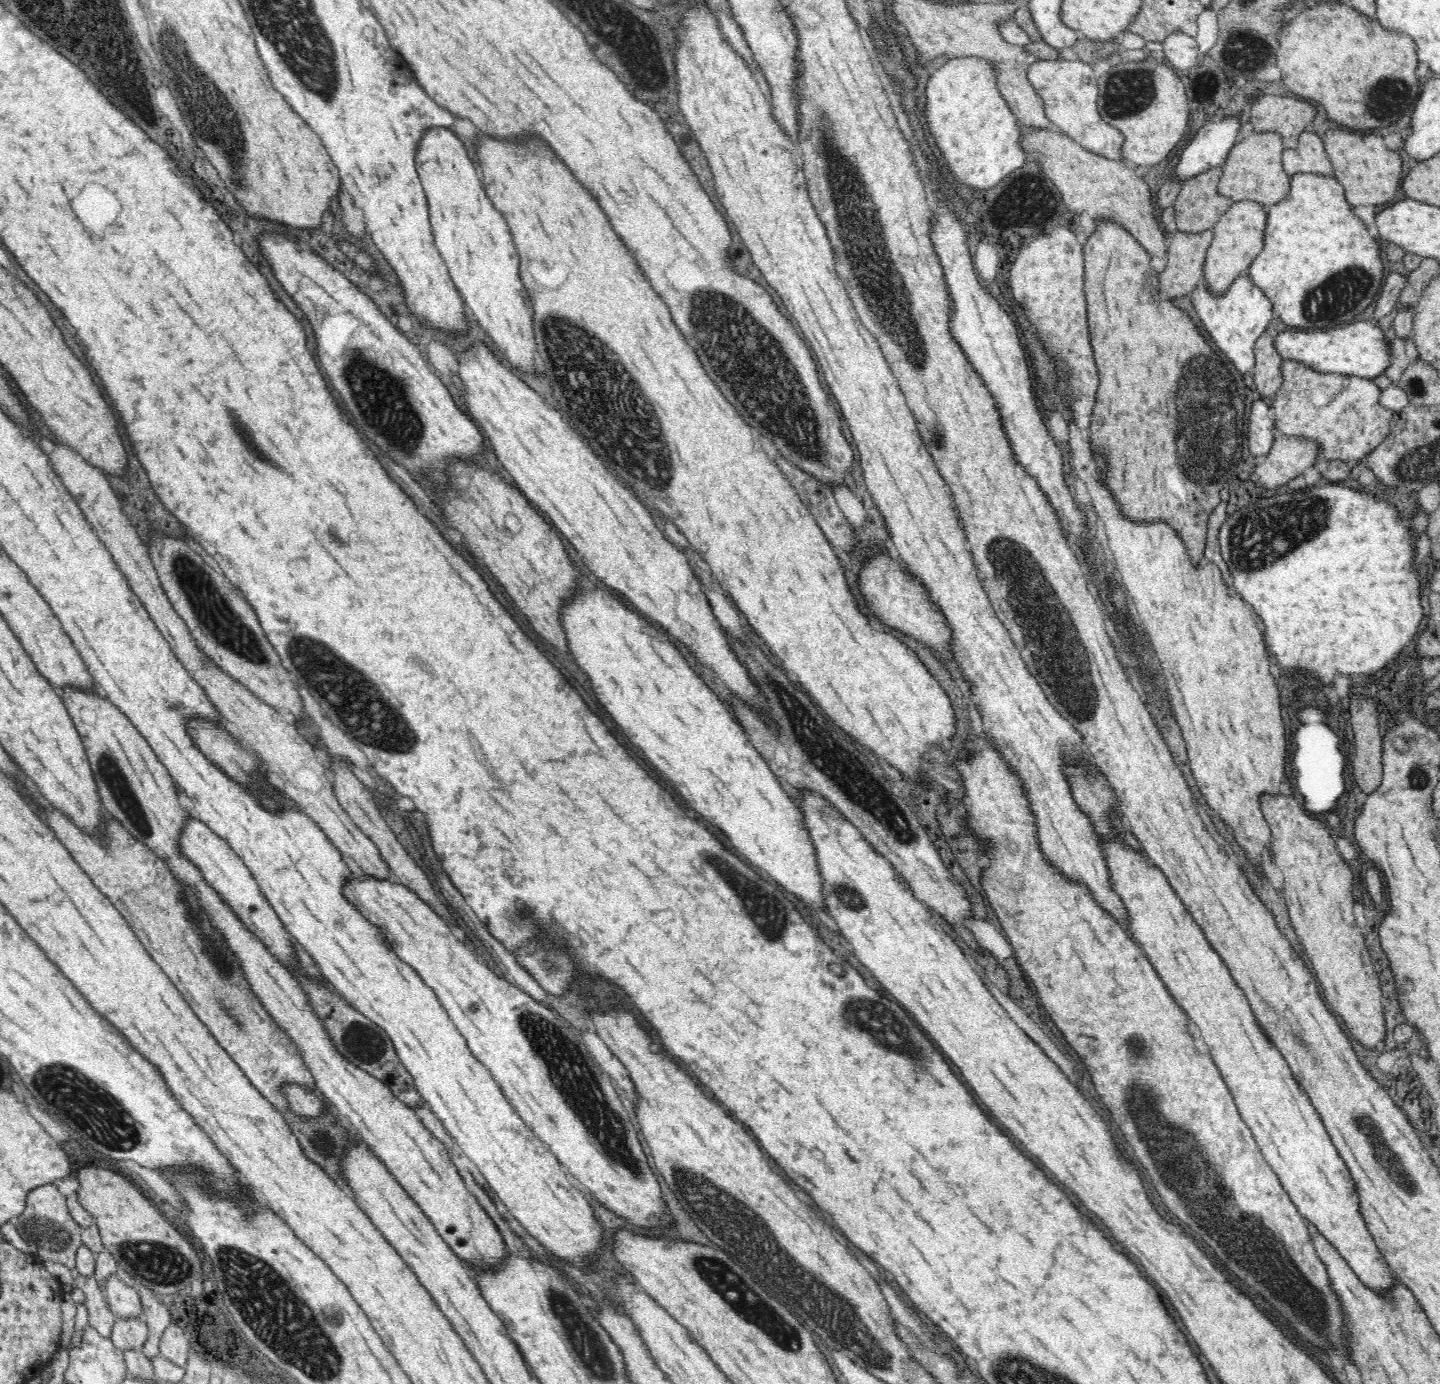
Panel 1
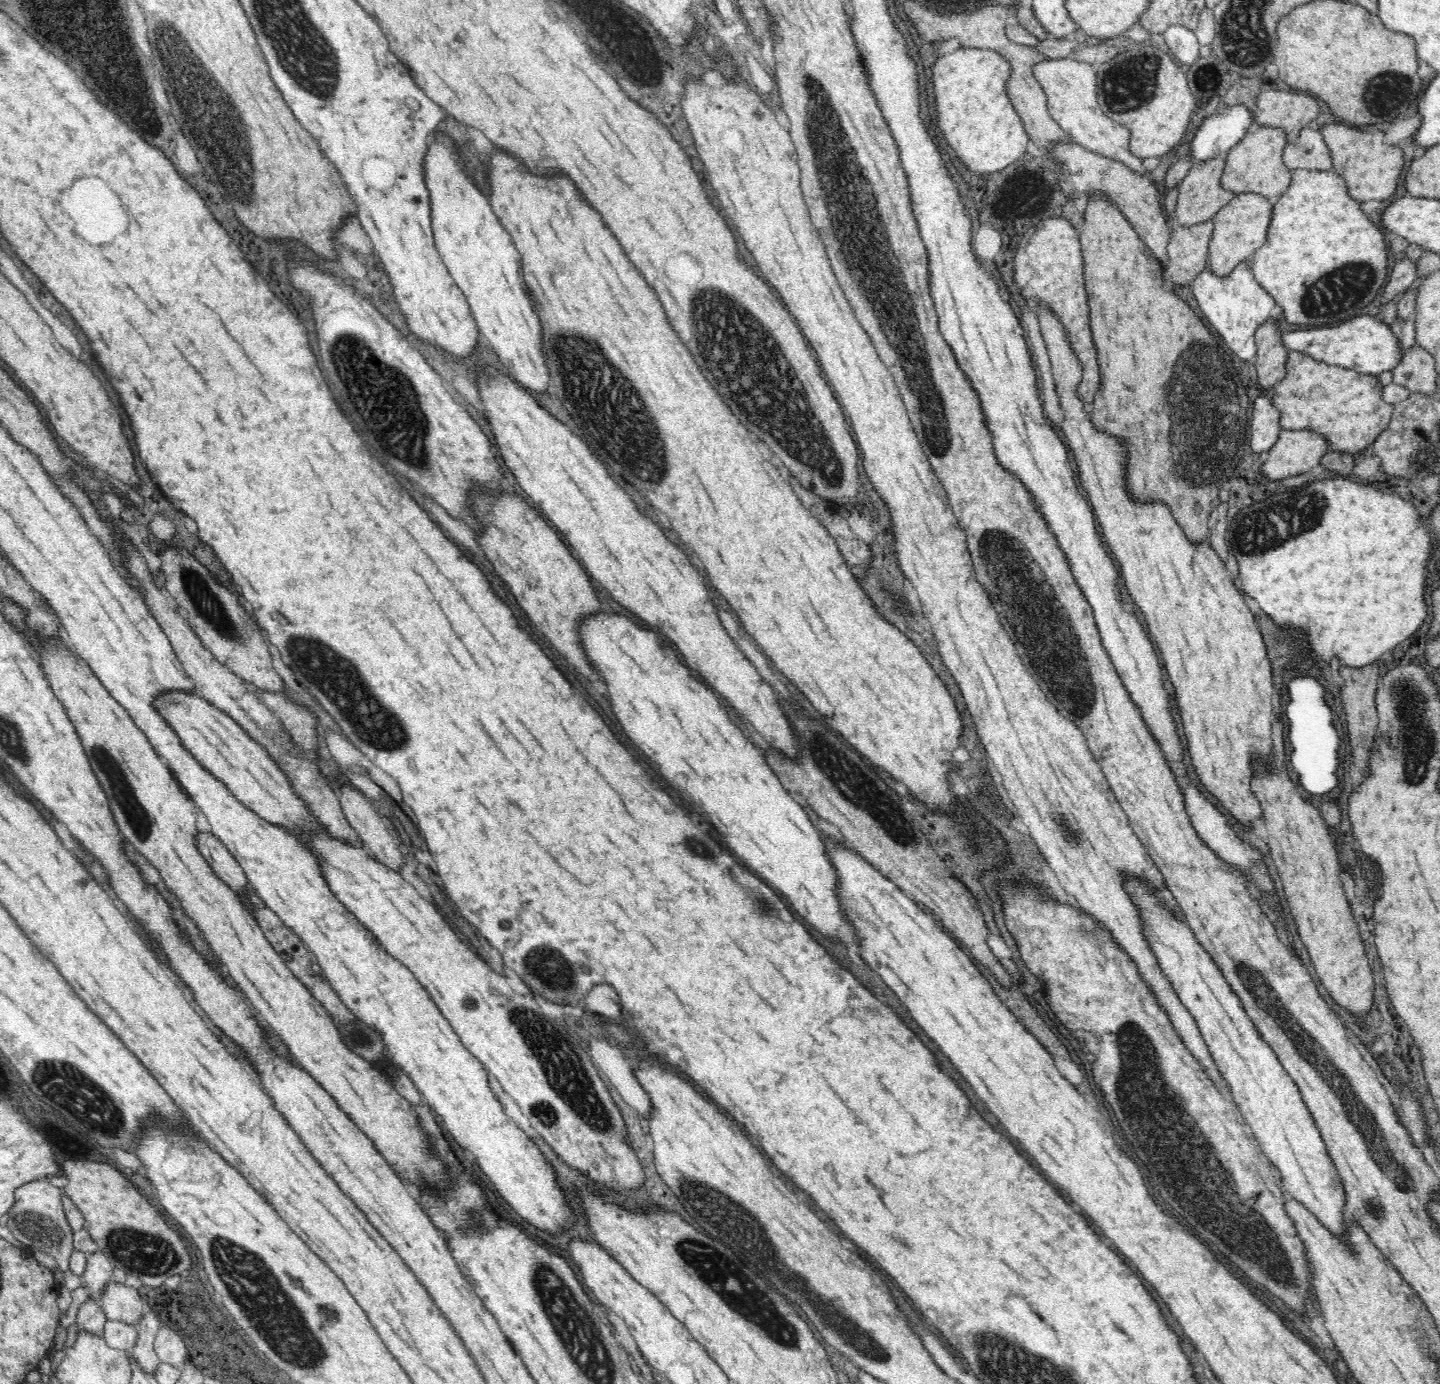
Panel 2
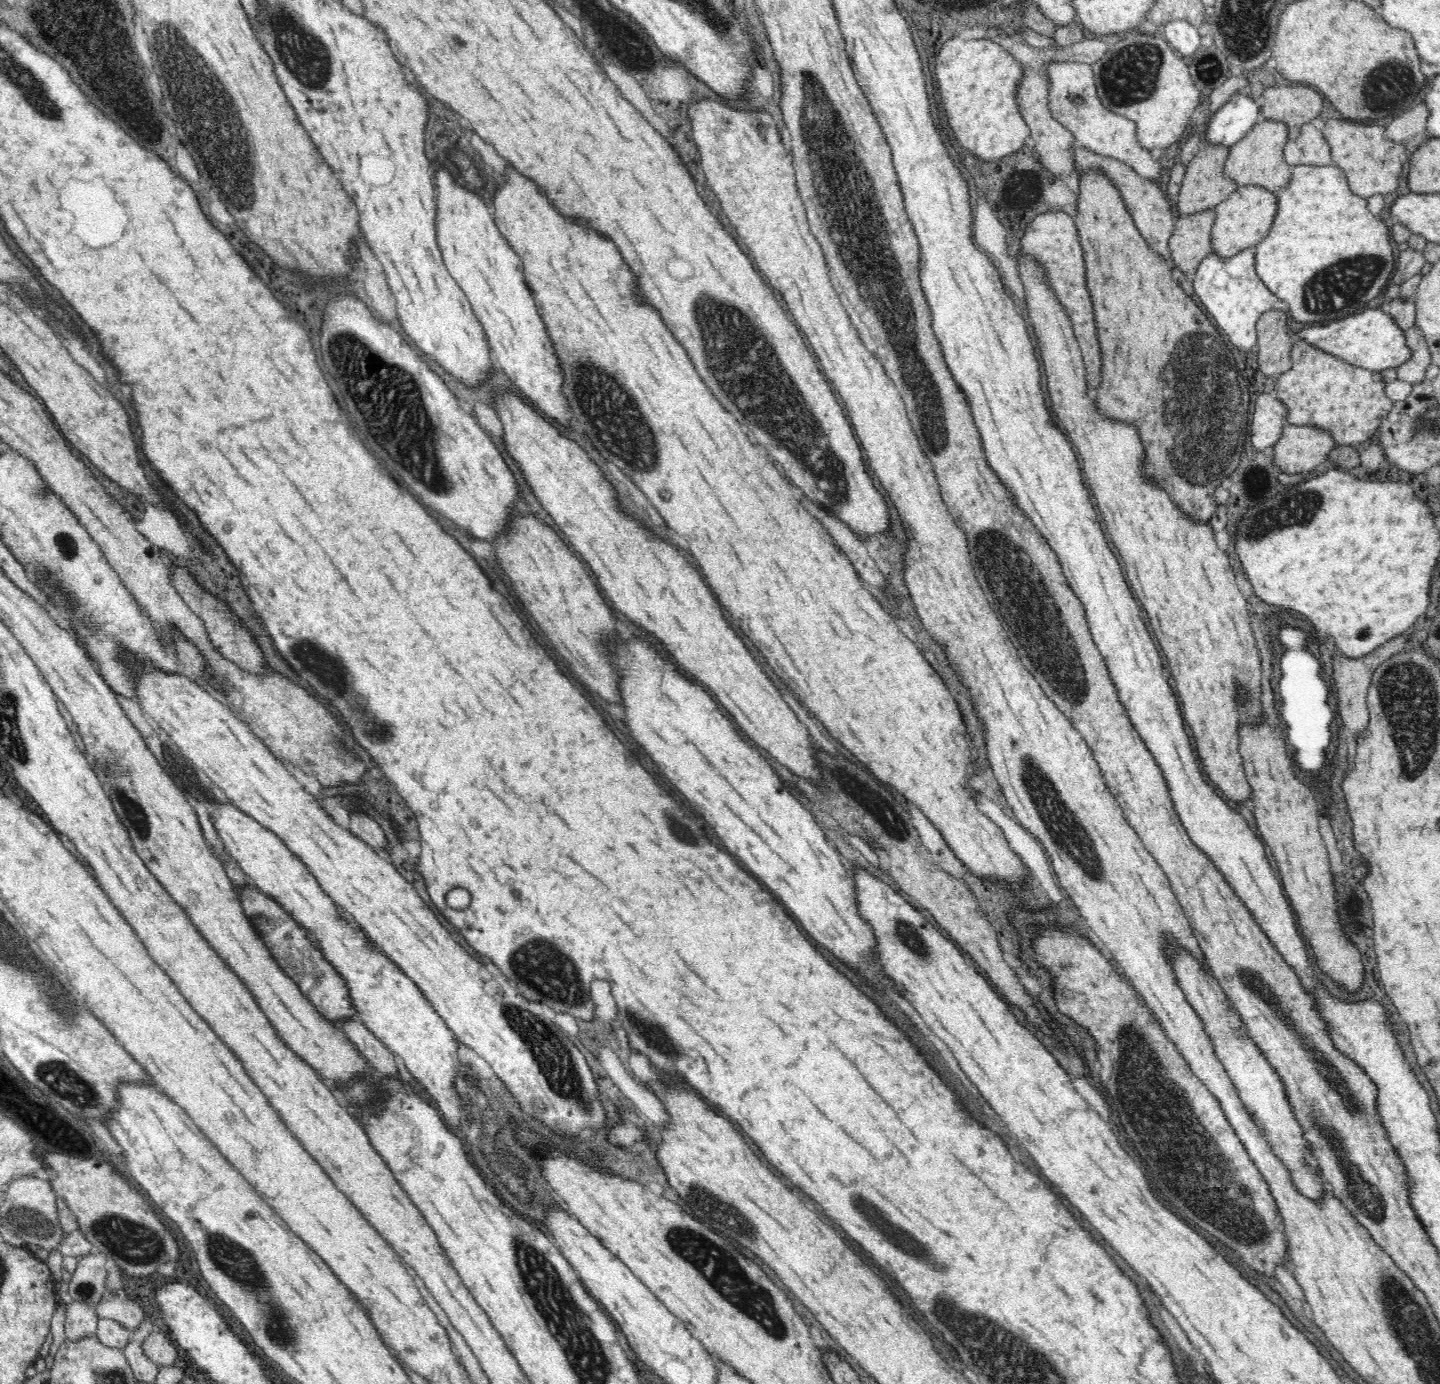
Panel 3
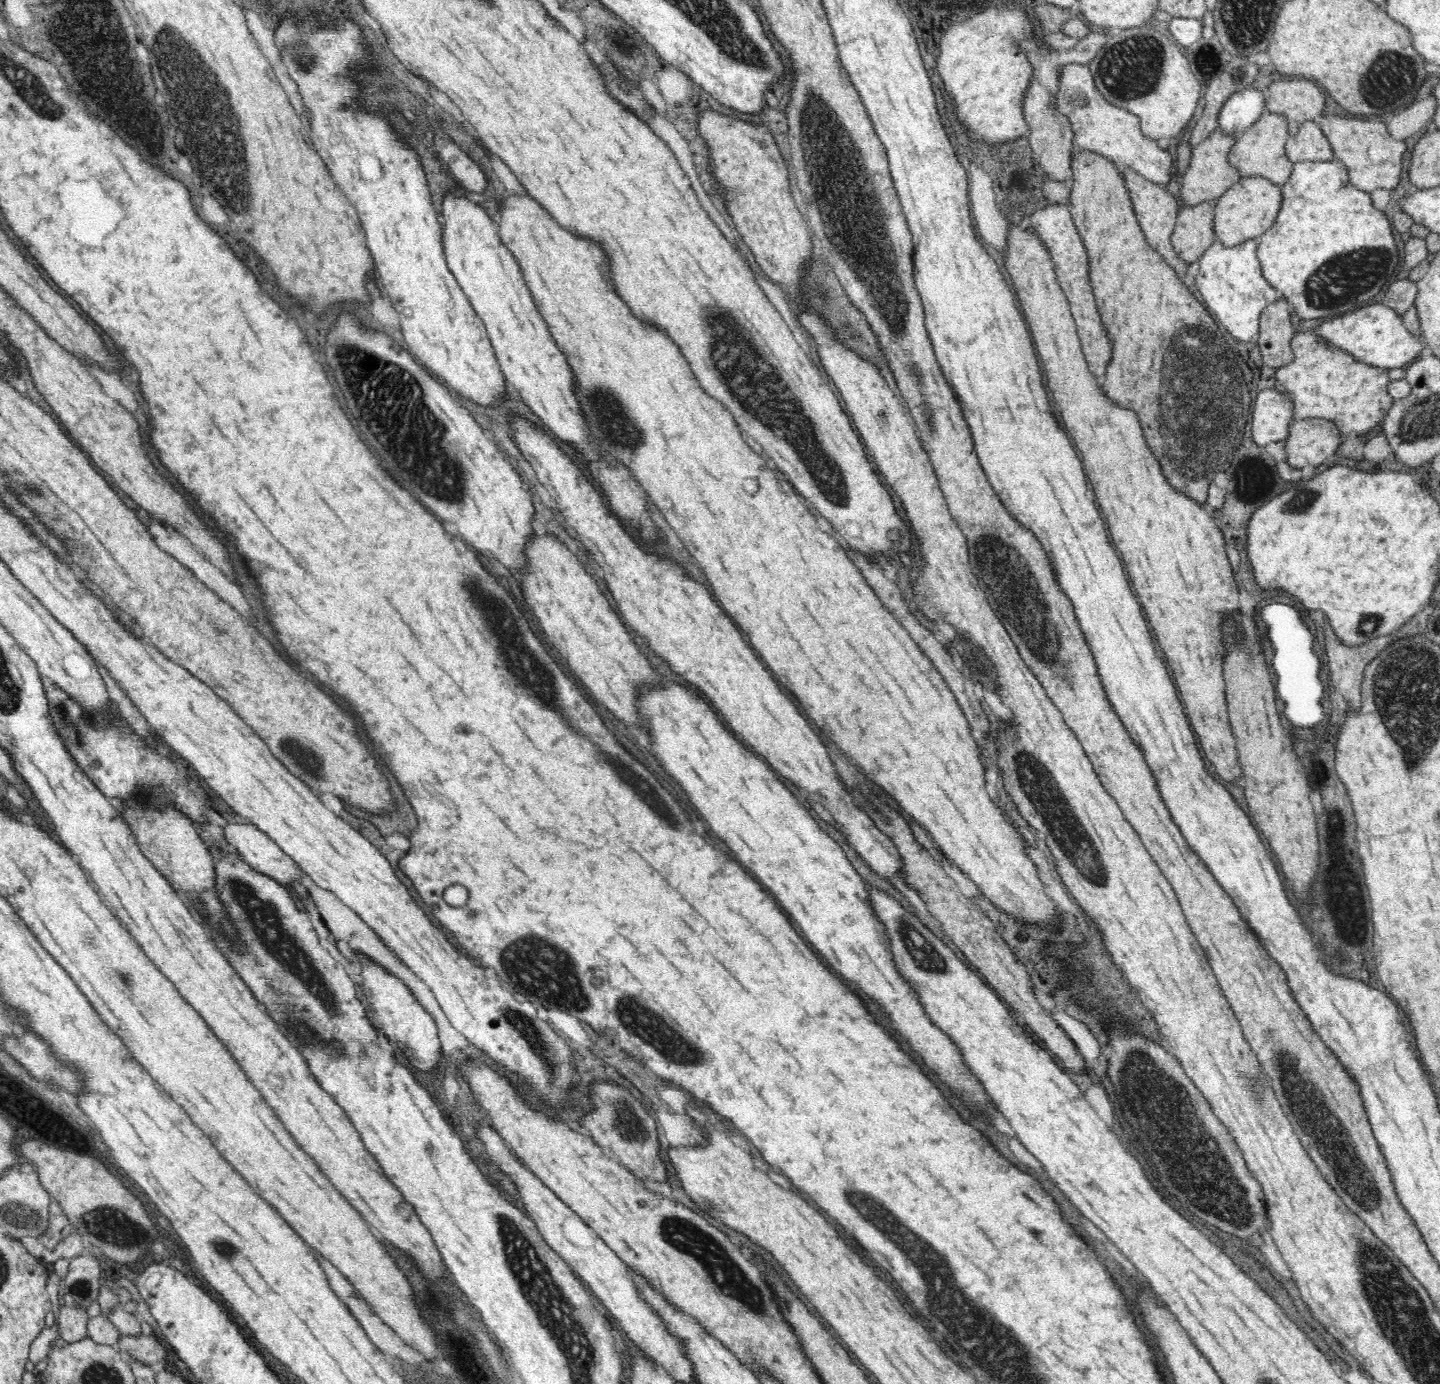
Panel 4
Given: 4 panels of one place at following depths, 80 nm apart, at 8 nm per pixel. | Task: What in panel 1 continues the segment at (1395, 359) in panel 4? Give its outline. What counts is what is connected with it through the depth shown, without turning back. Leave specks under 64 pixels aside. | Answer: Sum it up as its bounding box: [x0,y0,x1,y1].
[1275,321,1391,378]

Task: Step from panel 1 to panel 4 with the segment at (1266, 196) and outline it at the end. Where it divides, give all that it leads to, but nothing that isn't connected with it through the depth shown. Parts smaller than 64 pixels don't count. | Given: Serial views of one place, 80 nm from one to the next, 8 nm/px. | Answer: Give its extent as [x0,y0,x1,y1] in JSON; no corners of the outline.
[1228,111,1293,188]

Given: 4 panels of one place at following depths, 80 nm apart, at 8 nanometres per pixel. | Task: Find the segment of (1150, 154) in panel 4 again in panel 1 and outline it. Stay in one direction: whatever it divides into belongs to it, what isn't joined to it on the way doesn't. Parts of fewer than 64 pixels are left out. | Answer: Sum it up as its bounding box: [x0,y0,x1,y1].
[1027,59,1126,162]

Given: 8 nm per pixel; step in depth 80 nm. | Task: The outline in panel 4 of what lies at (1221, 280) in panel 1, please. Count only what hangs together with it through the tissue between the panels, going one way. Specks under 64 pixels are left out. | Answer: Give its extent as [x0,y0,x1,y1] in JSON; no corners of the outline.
[1214,176,1283,247]

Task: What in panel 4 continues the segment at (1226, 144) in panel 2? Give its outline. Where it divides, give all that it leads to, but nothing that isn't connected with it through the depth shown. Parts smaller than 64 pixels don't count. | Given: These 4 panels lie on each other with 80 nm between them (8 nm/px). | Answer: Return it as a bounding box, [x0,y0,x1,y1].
[1217,87,1266,139]

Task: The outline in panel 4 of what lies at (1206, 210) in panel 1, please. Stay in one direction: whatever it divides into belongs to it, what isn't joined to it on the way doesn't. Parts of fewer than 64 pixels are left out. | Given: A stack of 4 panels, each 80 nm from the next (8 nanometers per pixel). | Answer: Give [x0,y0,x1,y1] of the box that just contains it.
[1180,128,1241,206]

